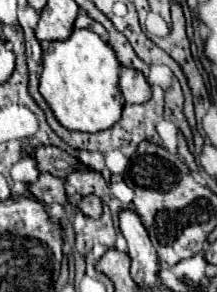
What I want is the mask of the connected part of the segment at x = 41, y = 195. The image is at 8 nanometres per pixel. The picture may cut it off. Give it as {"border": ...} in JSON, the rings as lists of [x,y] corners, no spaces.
{"border":[[[42,172],[42,174],[38,176],[38,180],[30,184],[30,192],[32,192],[32,196],[34,196],[38,202],[42,202],[42,204],[46,204],[46,206],[50,206],[50,204],[54,204],[54,202],[66,204],[64,180],[54,178],[54,176],[46,174],[46,172]]]}

